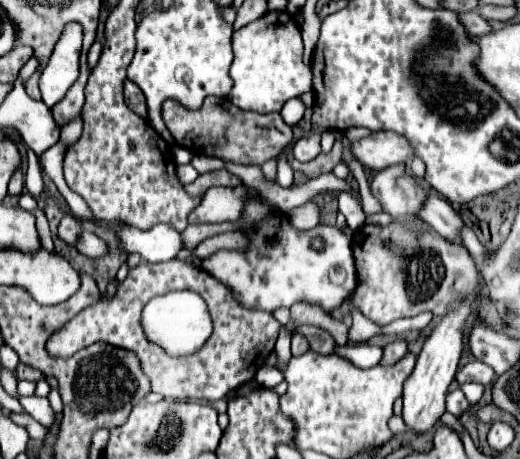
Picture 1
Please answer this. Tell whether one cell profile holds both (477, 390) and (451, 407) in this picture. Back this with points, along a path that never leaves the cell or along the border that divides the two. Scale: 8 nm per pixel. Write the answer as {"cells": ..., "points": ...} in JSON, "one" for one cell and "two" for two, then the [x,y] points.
{"cells":"two","points":[[458,387],[464,392],[464,395],[467,397],[468,403],[471,405],[471,408]]}

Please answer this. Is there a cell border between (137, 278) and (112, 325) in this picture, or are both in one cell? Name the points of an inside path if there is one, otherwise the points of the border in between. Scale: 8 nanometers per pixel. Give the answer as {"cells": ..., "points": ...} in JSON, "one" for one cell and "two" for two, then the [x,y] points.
{"cells":"one","points":[[135,294],[110,318]]}

